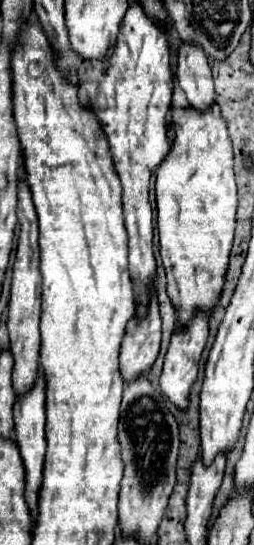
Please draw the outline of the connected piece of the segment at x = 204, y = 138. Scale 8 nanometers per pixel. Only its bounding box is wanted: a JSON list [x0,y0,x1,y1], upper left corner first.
[156,106,236,328]

